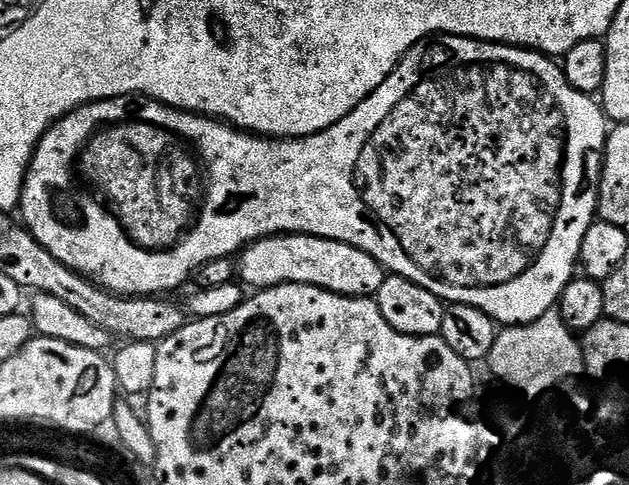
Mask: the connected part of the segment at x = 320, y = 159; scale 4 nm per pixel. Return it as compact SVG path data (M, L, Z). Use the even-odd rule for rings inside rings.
M437 35L419 41L400 60L394 72L350 115L334 127L309 137L273 139L246 133L219 119L188 113L153 101L151 97L107 97L92 101L67 113L42 135L32 156L18 213L24 216L28 232L66 267L87 277L110 293L121 297L172 295L179 285L193 280L194 274L214 259L232 257L264 237L282 233L305 233L311 237L334 239L366 251L389 274L418 283L445 303L478 307L501 326L534 323L557 308L562 291L578 269L582 239L598 217L600 170L608 142L610 122L595 96L579 93L566 79L563 68L553 58L530 49L476 41L472 37Z

